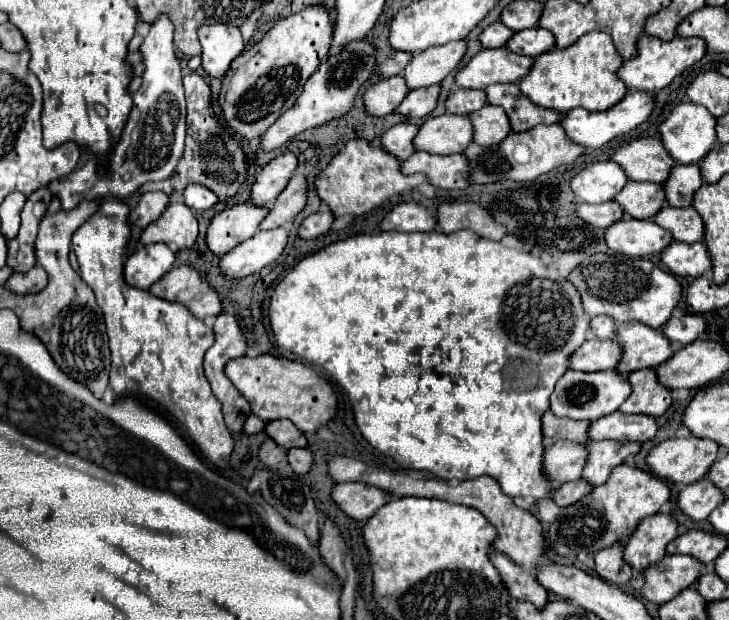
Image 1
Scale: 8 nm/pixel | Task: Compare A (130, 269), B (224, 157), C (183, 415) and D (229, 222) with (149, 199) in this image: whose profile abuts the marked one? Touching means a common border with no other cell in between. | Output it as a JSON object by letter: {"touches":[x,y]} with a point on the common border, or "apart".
{"A":"apart","B":{"touches":[163,192]},"C":{"touches":[128,218]},"D":"apart"}

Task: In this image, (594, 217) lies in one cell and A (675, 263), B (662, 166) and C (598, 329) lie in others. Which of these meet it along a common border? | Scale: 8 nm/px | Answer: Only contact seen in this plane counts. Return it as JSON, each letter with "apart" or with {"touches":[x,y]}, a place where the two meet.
{"A":"apart","B":"apart","C":"apart"}

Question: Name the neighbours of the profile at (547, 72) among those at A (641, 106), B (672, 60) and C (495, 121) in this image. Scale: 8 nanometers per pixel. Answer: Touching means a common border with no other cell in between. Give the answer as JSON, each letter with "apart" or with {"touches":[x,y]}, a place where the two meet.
{"A":{"touches":[600,110]},"B":{"touches":[620,78]},"C":"apart"}

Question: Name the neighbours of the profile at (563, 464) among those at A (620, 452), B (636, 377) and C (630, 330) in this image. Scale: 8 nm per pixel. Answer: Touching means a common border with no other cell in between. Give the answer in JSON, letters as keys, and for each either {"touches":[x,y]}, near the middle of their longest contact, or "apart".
{"A":{"touches":[586,459]},"B":"apart","C":"apart"}

